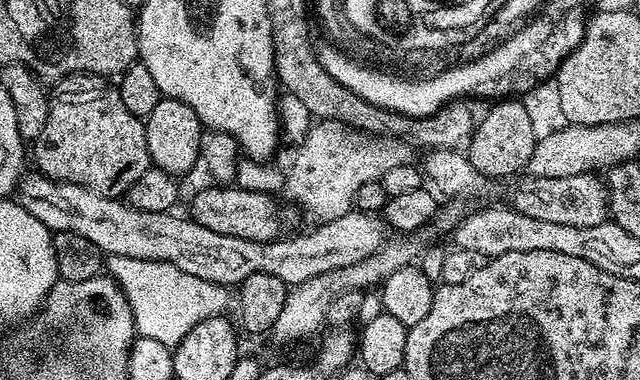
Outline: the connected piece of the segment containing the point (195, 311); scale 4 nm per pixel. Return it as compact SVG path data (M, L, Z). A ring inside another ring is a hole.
M107 256L105 260L106 271L119 283L129 306L133 310L133 322L138 335L145 338L154 338L156 342L174 346L201 322L210 316L224 315L227 308L228 289L221 284L205 282L205 278L193 278L193 274L185 274L177 266L161 260L142 260L141 258L127 258L125 256Z

